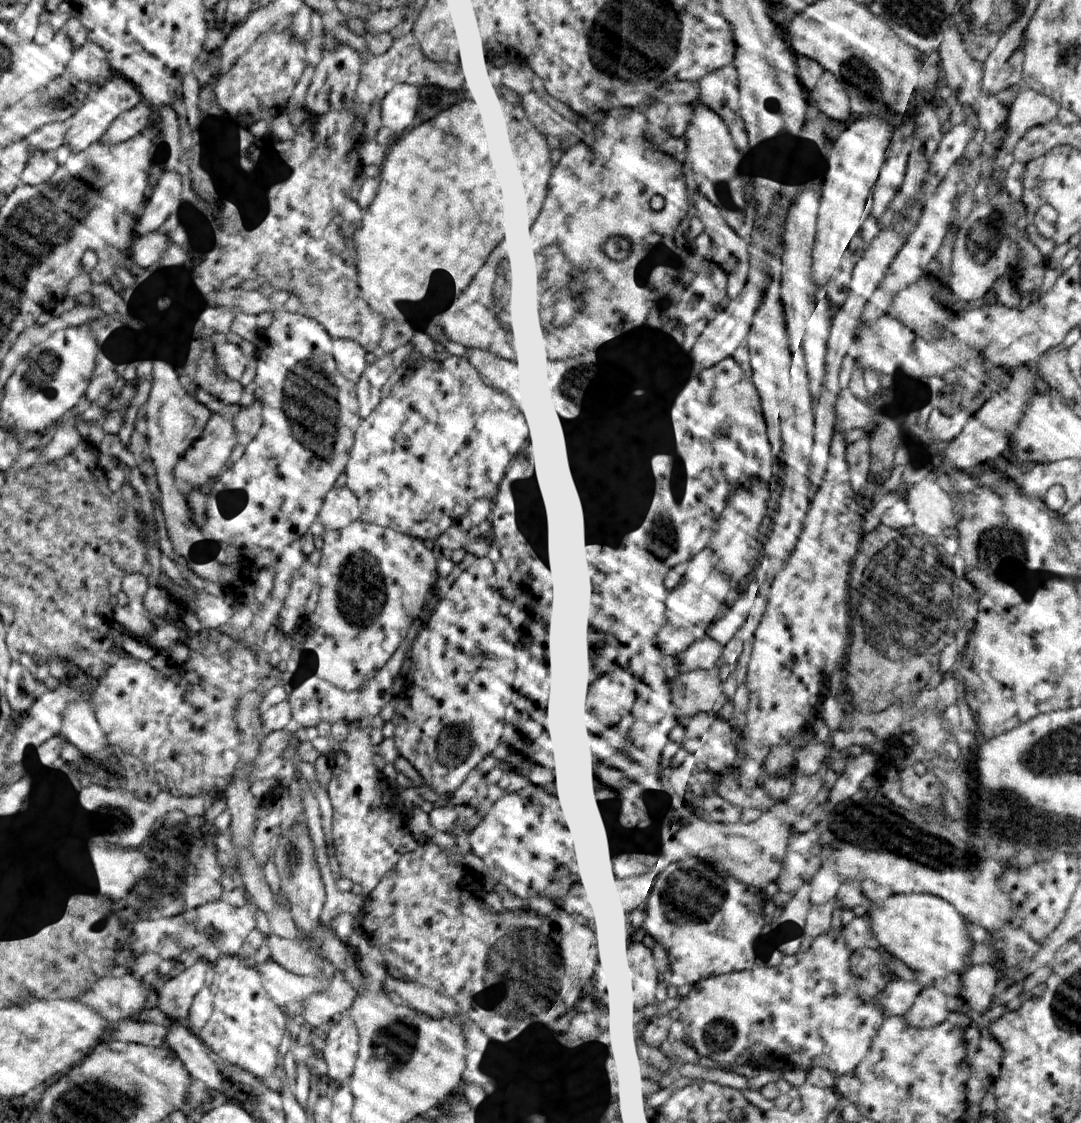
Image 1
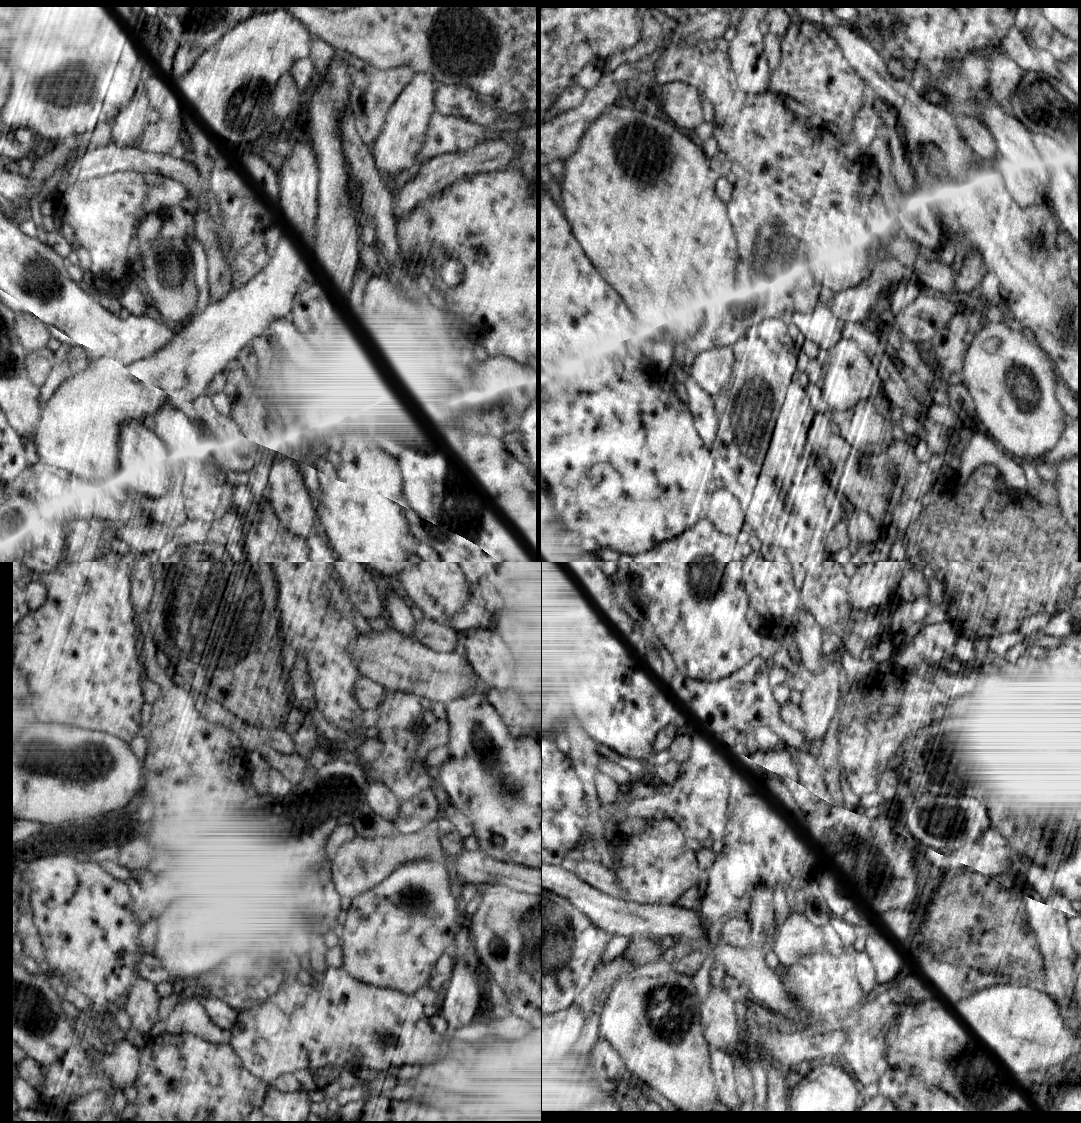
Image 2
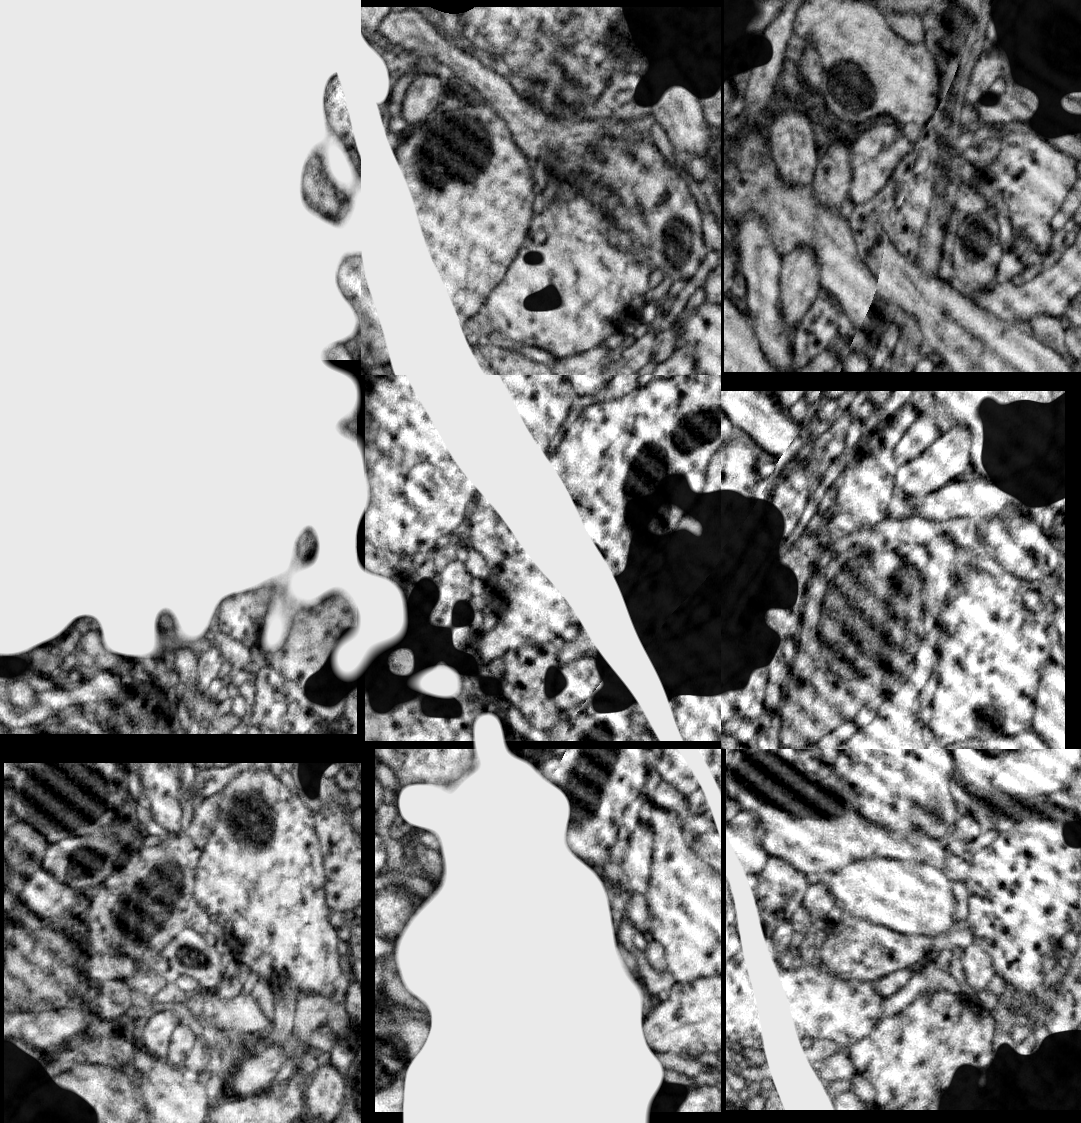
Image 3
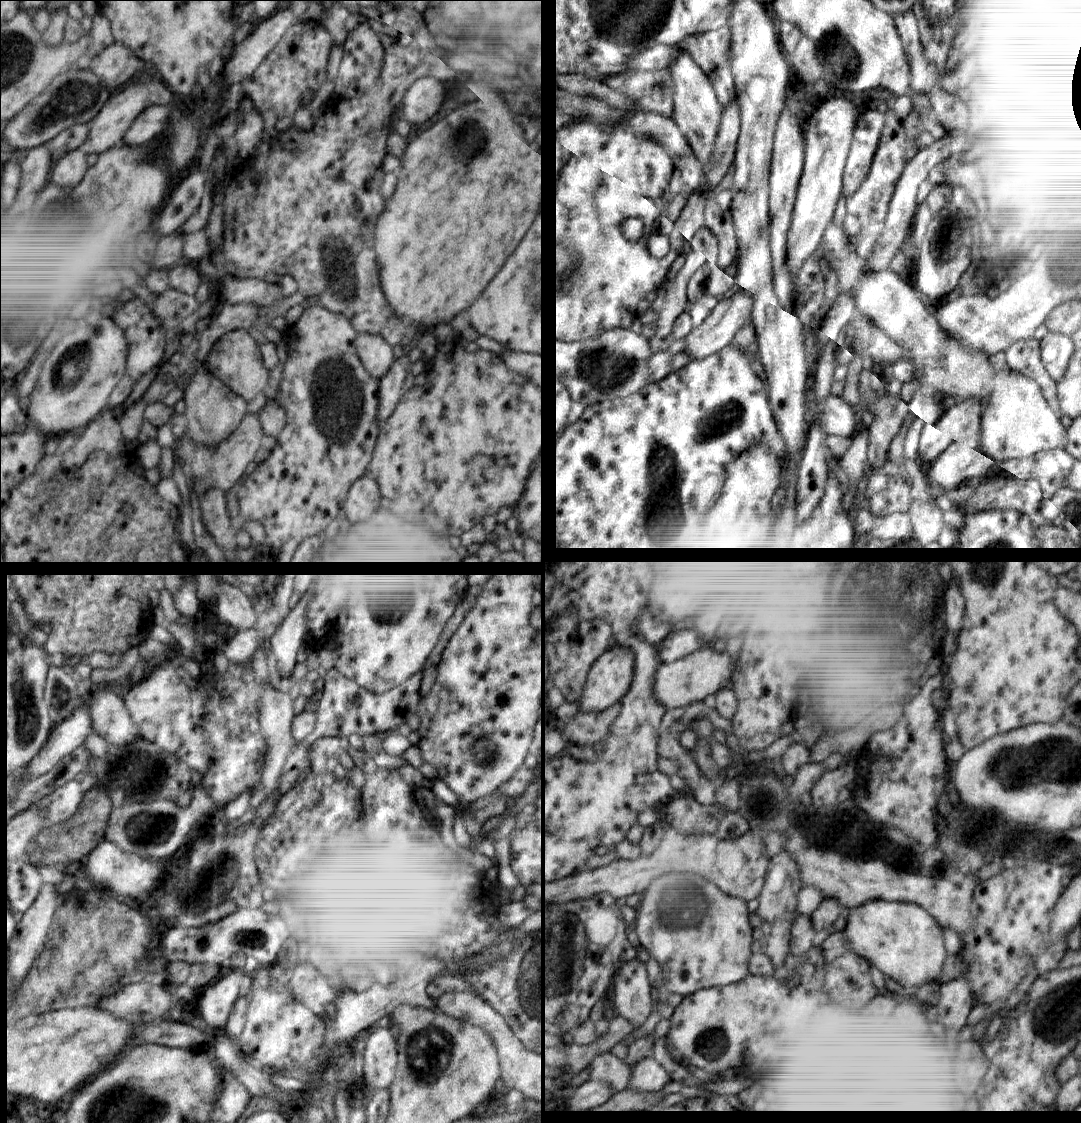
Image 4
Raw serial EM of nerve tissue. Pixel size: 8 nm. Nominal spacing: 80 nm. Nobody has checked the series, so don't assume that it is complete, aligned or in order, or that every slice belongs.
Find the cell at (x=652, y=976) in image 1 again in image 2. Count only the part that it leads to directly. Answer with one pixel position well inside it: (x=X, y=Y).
(x=459, y=999)

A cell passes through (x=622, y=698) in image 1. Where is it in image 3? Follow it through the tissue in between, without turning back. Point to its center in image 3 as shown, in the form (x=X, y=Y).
(x=580, y=678)

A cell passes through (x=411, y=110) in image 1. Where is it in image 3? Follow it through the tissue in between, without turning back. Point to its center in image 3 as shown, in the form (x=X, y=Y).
(x=423, y=97)

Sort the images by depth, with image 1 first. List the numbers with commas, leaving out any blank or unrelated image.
1, 4, 2, 3

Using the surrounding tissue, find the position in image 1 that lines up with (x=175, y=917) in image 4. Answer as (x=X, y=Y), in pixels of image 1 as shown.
(x=132, y=913)

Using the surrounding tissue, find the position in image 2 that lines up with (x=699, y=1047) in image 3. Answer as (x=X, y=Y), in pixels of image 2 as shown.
(x=394, y=1064)

